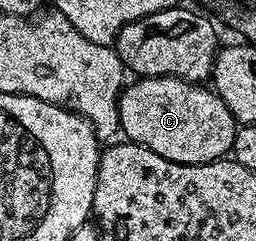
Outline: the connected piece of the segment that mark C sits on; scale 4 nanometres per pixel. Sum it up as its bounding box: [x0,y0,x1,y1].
[120,75,238,163]

